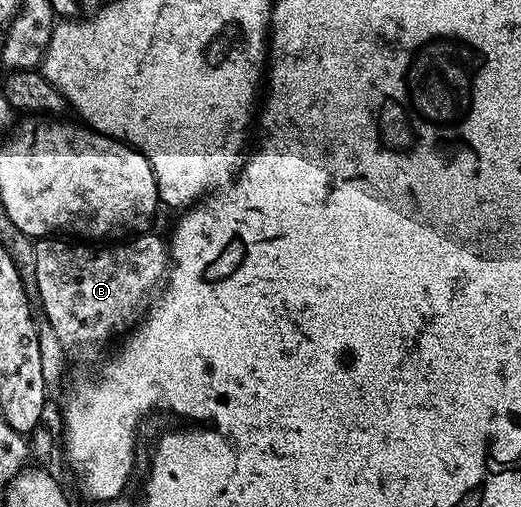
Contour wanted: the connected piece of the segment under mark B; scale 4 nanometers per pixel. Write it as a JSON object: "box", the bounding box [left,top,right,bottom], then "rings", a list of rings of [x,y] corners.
{"box":[33,231,169,354],"rings":[[[155,231],[138,234],[122,243],[104,244],[107,245],[104,249],[94,249],[91,245],[94,244],[76,243],[55,235],[41,237],[34,242],[33,289],[39,292],[39,301],[43,304],[42,316],[47,317],[63,348],[72,354],[91,353],[98,345],[105,344],[114,333],[121,332],[126,325],[134,326],[148,304],[147,296],[155,288],[160,288],[161,282],[169,273],[169,245]]]}

